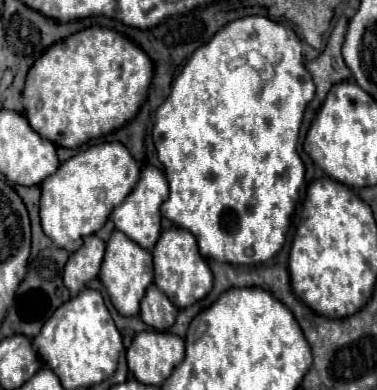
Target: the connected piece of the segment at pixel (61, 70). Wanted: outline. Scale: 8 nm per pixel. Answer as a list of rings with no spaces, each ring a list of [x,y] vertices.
[[[93,25],[57,41],[27,73],[23,101],[29,125],[59,147],[79,147],[131,121],[151,85],[153,61],[125,35]]]

